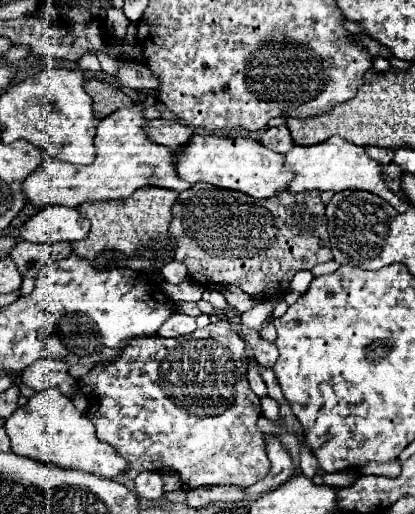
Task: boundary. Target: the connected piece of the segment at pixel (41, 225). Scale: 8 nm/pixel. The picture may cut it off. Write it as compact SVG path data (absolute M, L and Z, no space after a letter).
M46 206L20 228L20 236L32 242L74 242L88 232L90 226L80 220L78 210L68 206Z

